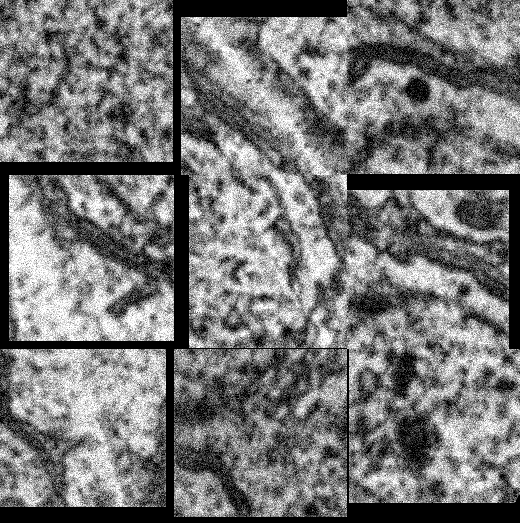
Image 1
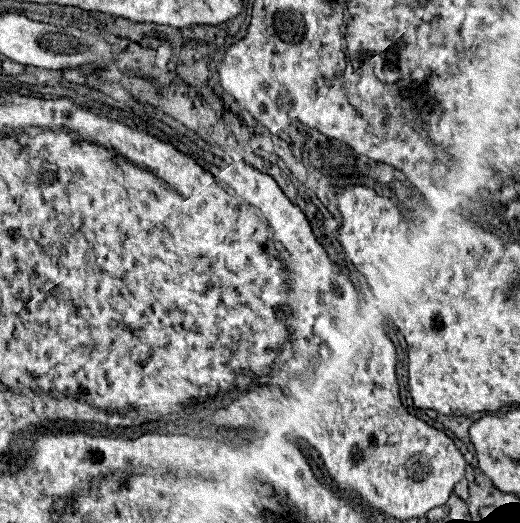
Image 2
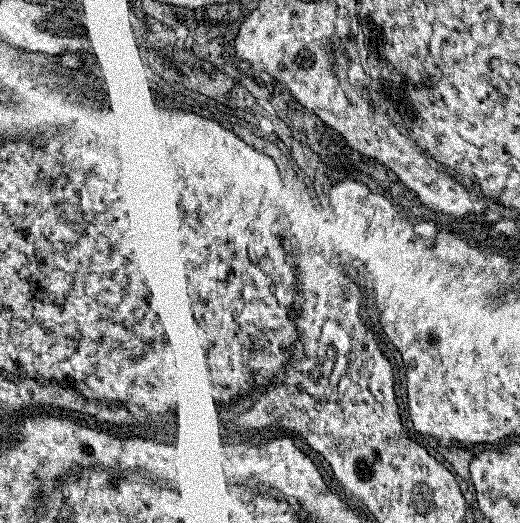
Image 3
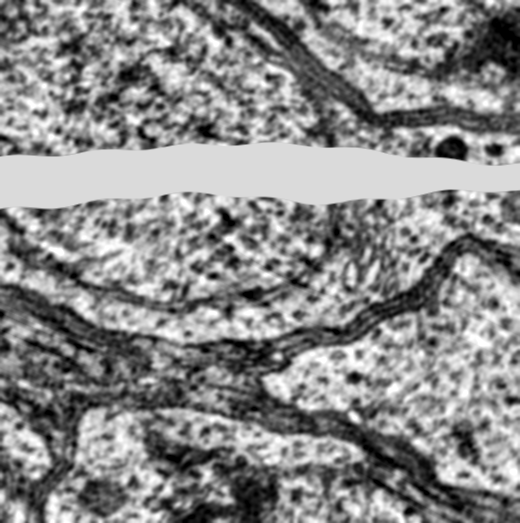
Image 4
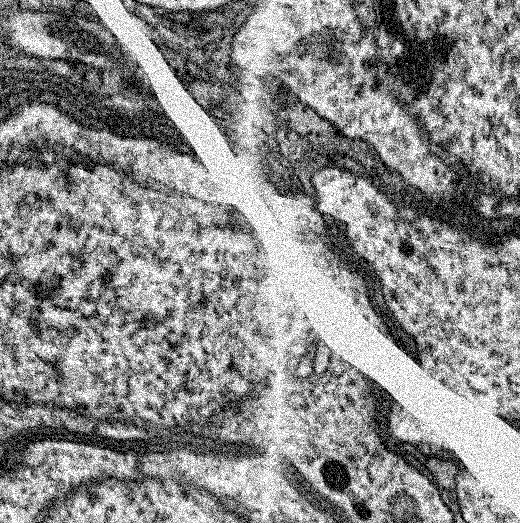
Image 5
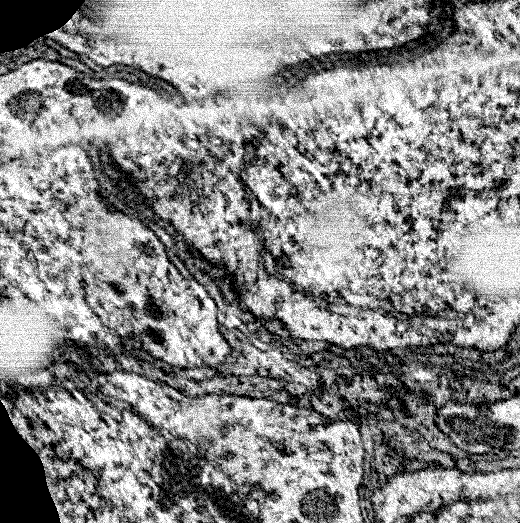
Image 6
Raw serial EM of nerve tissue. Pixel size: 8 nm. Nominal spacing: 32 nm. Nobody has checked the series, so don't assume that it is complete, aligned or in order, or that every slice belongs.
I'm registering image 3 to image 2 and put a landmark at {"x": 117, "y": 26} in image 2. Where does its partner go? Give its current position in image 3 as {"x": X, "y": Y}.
{"x": 144, "y": 4}

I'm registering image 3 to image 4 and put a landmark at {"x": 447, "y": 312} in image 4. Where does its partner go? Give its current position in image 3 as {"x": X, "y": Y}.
{"x": 426, "y": 370}

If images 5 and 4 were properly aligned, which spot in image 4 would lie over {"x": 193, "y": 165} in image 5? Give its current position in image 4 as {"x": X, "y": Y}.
{"x": 137, "y": 330}

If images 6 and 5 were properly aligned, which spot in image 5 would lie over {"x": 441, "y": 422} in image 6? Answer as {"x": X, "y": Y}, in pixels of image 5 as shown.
{"x": 122, "y": 57}

